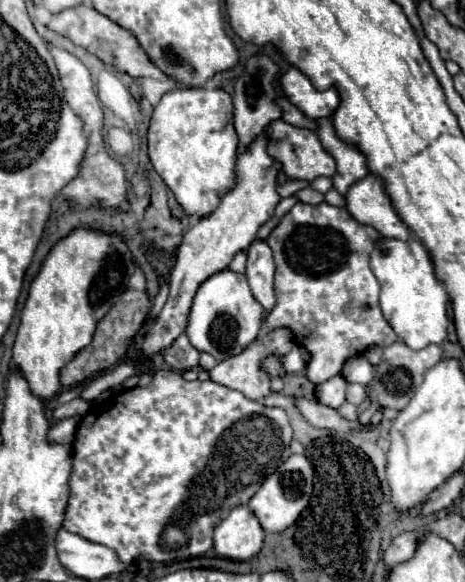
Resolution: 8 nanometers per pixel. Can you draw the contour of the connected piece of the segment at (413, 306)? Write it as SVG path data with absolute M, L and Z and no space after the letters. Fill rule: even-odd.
M383 239L371 255L371 269L381 285L383 317L397 337L415 351L431 343L441 345L447 339L449 327L449 295L441 279L435 275L435 265L427 247L417 239L409 239L409 243L401 243L399 239Z

